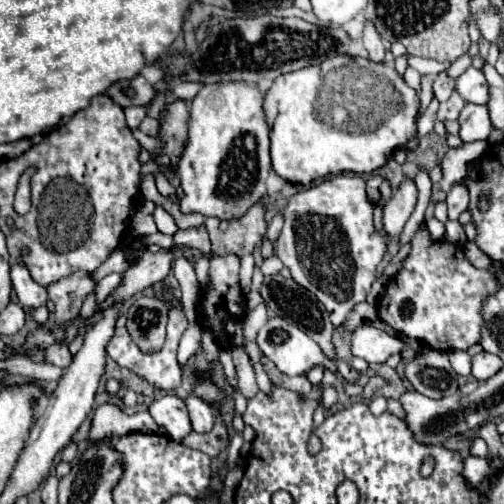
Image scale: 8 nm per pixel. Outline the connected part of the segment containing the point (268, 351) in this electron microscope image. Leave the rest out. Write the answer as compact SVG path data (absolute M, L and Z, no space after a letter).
M282 317L268 319L268 323L258 333L258 345L260 345L262 353L264 353L264 357L268 357L276 365L276 369L280 373L284 373L284 375L302 375L302 373L310 371L314 365L322 365L326 369L337 373L334 363L324 357L322 349L318 347L318 343L314 339L310 339L298 327L294 327L288 321L284 321Z

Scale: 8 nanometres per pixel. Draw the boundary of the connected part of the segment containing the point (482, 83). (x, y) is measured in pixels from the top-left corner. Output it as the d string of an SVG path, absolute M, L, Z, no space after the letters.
M470 65L458 79L456 79L456 91L460 93L460 97L468 103L478 103L478 105L486 105L488 103L488 87L486 87L486 79L482 75L480 69L476 69L474 65Z

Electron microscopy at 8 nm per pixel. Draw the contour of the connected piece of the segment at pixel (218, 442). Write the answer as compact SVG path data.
M218 417L218 419L216 419L216 425L214 425L214 429L212 429L210 433L200 435L200 433L194 433L194 431L192 431L190 435L186 435L186 437L182 439L182 445L190 447L190 449L198 449L198 451L214 457L214 455L218 455L222 449L226 449L226 445L228 445L228 431L226 431L222 419Z

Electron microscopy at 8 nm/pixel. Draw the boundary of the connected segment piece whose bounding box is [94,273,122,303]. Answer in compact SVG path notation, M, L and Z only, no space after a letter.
M110 273L104 279L100 279L96 283L96 291L94 291L96 293L96 303L102 303L120 285L120 281L122 281L122 277L118 273Z

